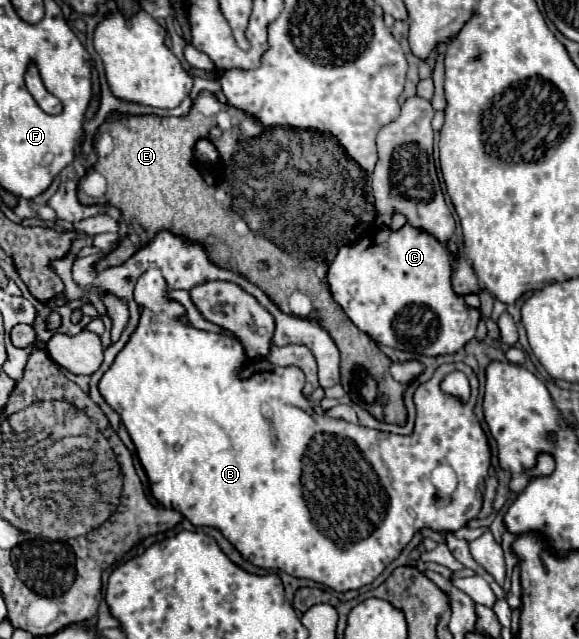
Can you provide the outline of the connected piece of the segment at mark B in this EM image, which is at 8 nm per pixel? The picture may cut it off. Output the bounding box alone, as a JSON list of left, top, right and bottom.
[98,268,490,592]

